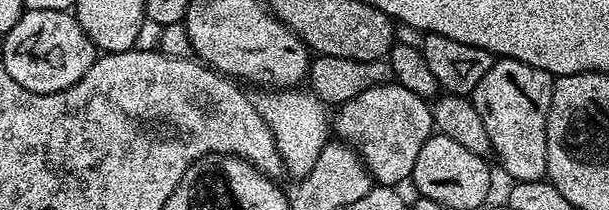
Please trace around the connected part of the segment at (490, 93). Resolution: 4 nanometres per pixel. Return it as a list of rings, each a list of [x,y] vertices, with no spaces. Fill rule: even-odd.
[[[499,58],[489,72],[481,76],[481,84],[477,84],[475,91],[469,95],[471,103],[477,108],[477,116],[481,116],[481,121],[485,123],[485,132],[489,132],[494,157],[499,157],[508,179],[524,182],[547,178],[547,117],[554,87],[555,78],[549,72],[521,64],[512,58]]]

